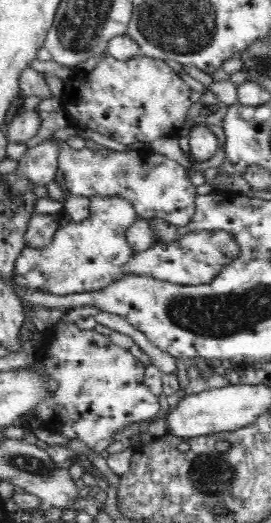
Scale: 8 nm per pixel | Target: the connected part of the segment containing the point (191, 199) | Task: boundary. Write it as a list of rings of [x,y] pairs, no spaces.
[[[62,142],[58,155],[59,169],[63,173],[66,191],[76,197],[121,197],[142,219],[162,219],[183,226],[190,221],[195,210],[196,186],[190,184],[187,169],[178,161],[154,151],[141,155],[136,150],[118,151],[95,145],[76,150]]]

